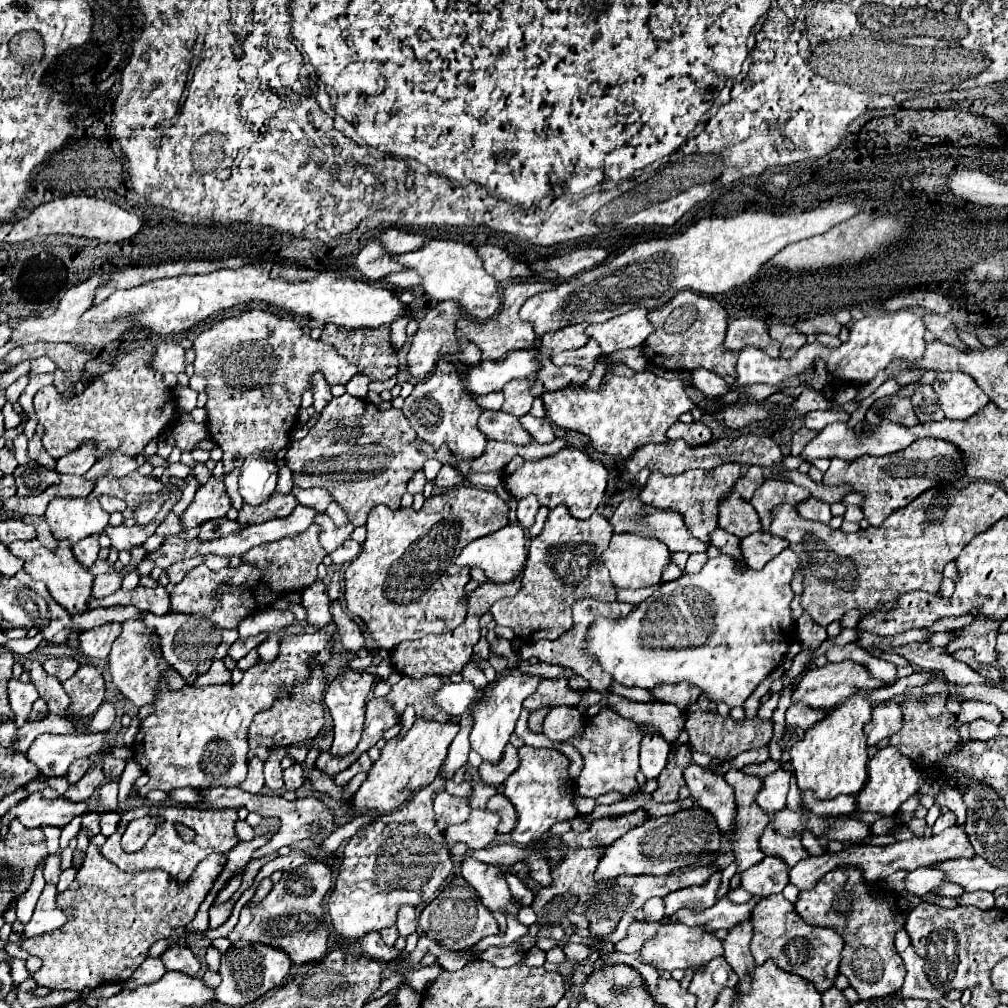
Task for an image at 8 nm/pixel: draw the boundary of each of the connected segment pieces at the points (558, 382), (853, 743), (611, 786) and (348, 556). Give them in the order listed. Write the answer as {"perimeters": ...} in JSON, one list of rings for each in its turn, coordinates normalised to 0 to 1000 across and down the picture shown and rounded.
{"perimeters":[[[[536,355],[536,361],[538,365],[528,383],[528,393],[538,393],[540,389],[558,387],[571,381],[577,383],[585,375],[585,369],[577,363],[567,363],[567,361],[552,363],[546,359],[546,355]]],[[[847,687],[841,694],[825,702],[817,714],[812,714],[784,742],[784,756],[790,764],[794,784],[806,784],[810,792],[827,792],[831,788],[851,788],[859,776],[861,738],[857,720],[865,714],[865,696],[857,687]]],[[[599,700],[591,710],[583,710],[577,720],[577,728],[563,734],[579,752],[579,762],[575,766],[575,772],[571,774],[571,790],[583,790],[591,792],[601,786],[615,786],[619,794],[625,794],[635,778],[631,776],[633,768],[633,740],[635,734],[643,726],[637,724],[635,718],[629,714],[617,712],[603,700]]],[[[343,536],[339,542],[335,542],[335,544],[327,550],[327,554],[329,554],[331,560],[339,562],[339,560],[351,556],[351,554],[355,552],[355,548],[357,548],[357,540],[351,538],[351,536]]]]}

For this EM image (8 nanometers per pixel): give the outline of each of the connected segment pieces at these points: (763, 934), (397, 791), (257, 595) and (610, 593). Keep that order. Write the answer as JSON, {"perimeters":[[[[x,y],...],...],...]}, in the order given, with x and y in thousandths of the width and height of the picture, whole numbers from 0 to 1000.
{"perimeters":[[[[766,887],[754,893],[744,909],[748,919],[748,931],[744,935],[744,942],[750,950],[750,956],[758,956],[760,952],[768,952],[772,960],[778,964],[786,964],[810,978],[812,984],[819,984],[827,978],[827,970],[831,968],[835,931],[823,921],[813,921],[798,915],[794,907],[788,903],[788,897],[782,895],[776,887]]],[[[415,710],[409,722],[401,730],[393,730],[383,736],[383,740],[379,742],[377,754],[371,756],[369,764],[365,766],[363,776],[353,786],[349,802],[357,806],[361,802],[389,804],[389,802],[399,800],[409,790],[407,786],[417,784],[431,774],[454,722],[456,720],[450,714],[444,714],[444,718],[433,718],[431,714],[417,714]]],[[[310,520],[294,534],[258,540],[242,548],[242,552],[238,554],[240,560],[236,563],[222,563],[212,567],[204,562],[196,562],[188,565],[169,589],[169,607],[200,609],[218,623],[236,623],[242,613],[258,605],[256,599],[264,599],[264,595],[266,599],[272,599],[280,589],[306,583],[313,575],[313,562],[321,552],[323,548],[315,540],[315,520]]],[[[560,500],[546,506],[540,526],[526,536],[522,563],[518,567],[516,587],[508,593],[494,595],[486,609],[494,621],[504,621],[522,639],[532,635],[552,635],[556,629],[567,623],[565,601],[577,593],[587,591],[597,597],[609,597],[611,587],[605,577],[603,565],[597,560],[597,548],[603,544],[607,534],[605,518],[587,510],[583,516],[571,516]]]]}

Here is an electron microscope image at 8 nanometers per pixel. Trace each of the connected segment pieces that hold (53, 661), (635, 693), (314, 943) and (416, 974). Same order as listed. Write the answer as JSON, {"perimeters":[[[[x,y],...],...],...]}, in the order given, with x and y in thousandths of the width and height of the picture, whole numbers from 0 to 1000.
{"perimeters":[[[[62,651],[62,653],[48,653],[42,661],[50,671],[56,671],[60,677],[63,677],[77,665],[79,659],[77,659],[77,655],[73,655],[69,651]]],[[[609,677],[609,681],[605,681],[605,685],[613,690],[619,690],[623,694],[631,694],[631,696],[647,696],[649,690],[643,687],[643,685],[637,685],[637,683],[621,683],[613,677]]],[[[310,855],[310,857],[296,859],[292,863],[284,863],[280,867],[280,873],[276,877],[272,877],[268,887],[258,897],[250,899],[250,901],[240,901],[238,913],[232,919],[232,923],[226,927],[226,931],[230,935],[234,935],[234,933],[256,933],[256,935],[262,935],[262,937],[268,937],[274,940],[282,940],[292,956],[302,956],[308,952],[321,950],[323,938],[325,938],[323,937],[325,927],[329,923],[327,913],[323,911],[323,905],[321,905],[321,889],[327,883],[327,879],[329,879],[329,863],[319,855]]],[[[429,956],[429,958],[417,958],[413,962],[409,962],[405,968],[403,968],[403,974],[407,978],[411,978],[413,984],[421,984],[425,980],[425,976],[429,976],[429,972],[433,968],[437,968],[440,960],[437,960],[435,956]]]]}

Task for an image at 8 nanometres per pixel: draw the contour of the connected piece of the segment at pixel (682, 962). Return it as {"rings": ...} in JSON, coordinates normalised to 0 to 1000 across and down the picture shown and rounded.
{"rings":[[[667,915],[667,917],[659,917],[649,931],[645,931],[639,938],[637,938],[637,952],[645,954],[647,958],[653,960],[653,964],[663,962],[667,964],[669,960],[692,960],[702,956],[706,950],[716,948],[716,933],[710,931],[708,927],[700,925],[696,919],[681,919],[677,915]]]}

